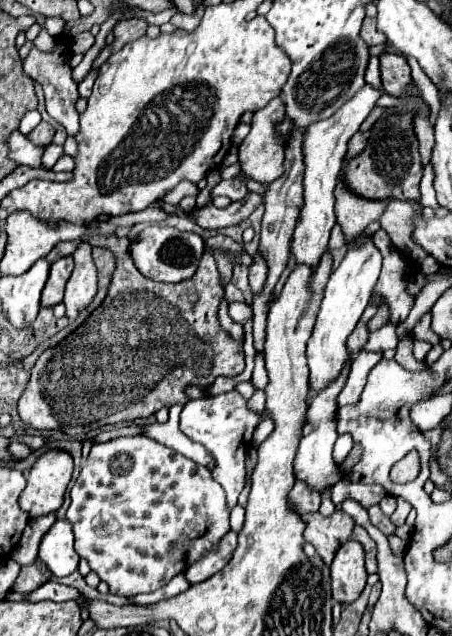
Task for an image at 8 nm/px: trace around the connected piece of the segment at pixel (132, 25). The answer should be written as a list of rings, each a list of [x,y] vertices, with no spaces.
[[[124,19],[124,21],[118,21],[115,25],[115,40],[111,45],[106,45],[104,51],[100,53],[100,57],[94,61],[94,69],[98,69],[114,51],[122,49],[126,43],[130,43],[132,39],[138,39],[146,33],[146,27],[148,23],[142,21],[142,19]]]

